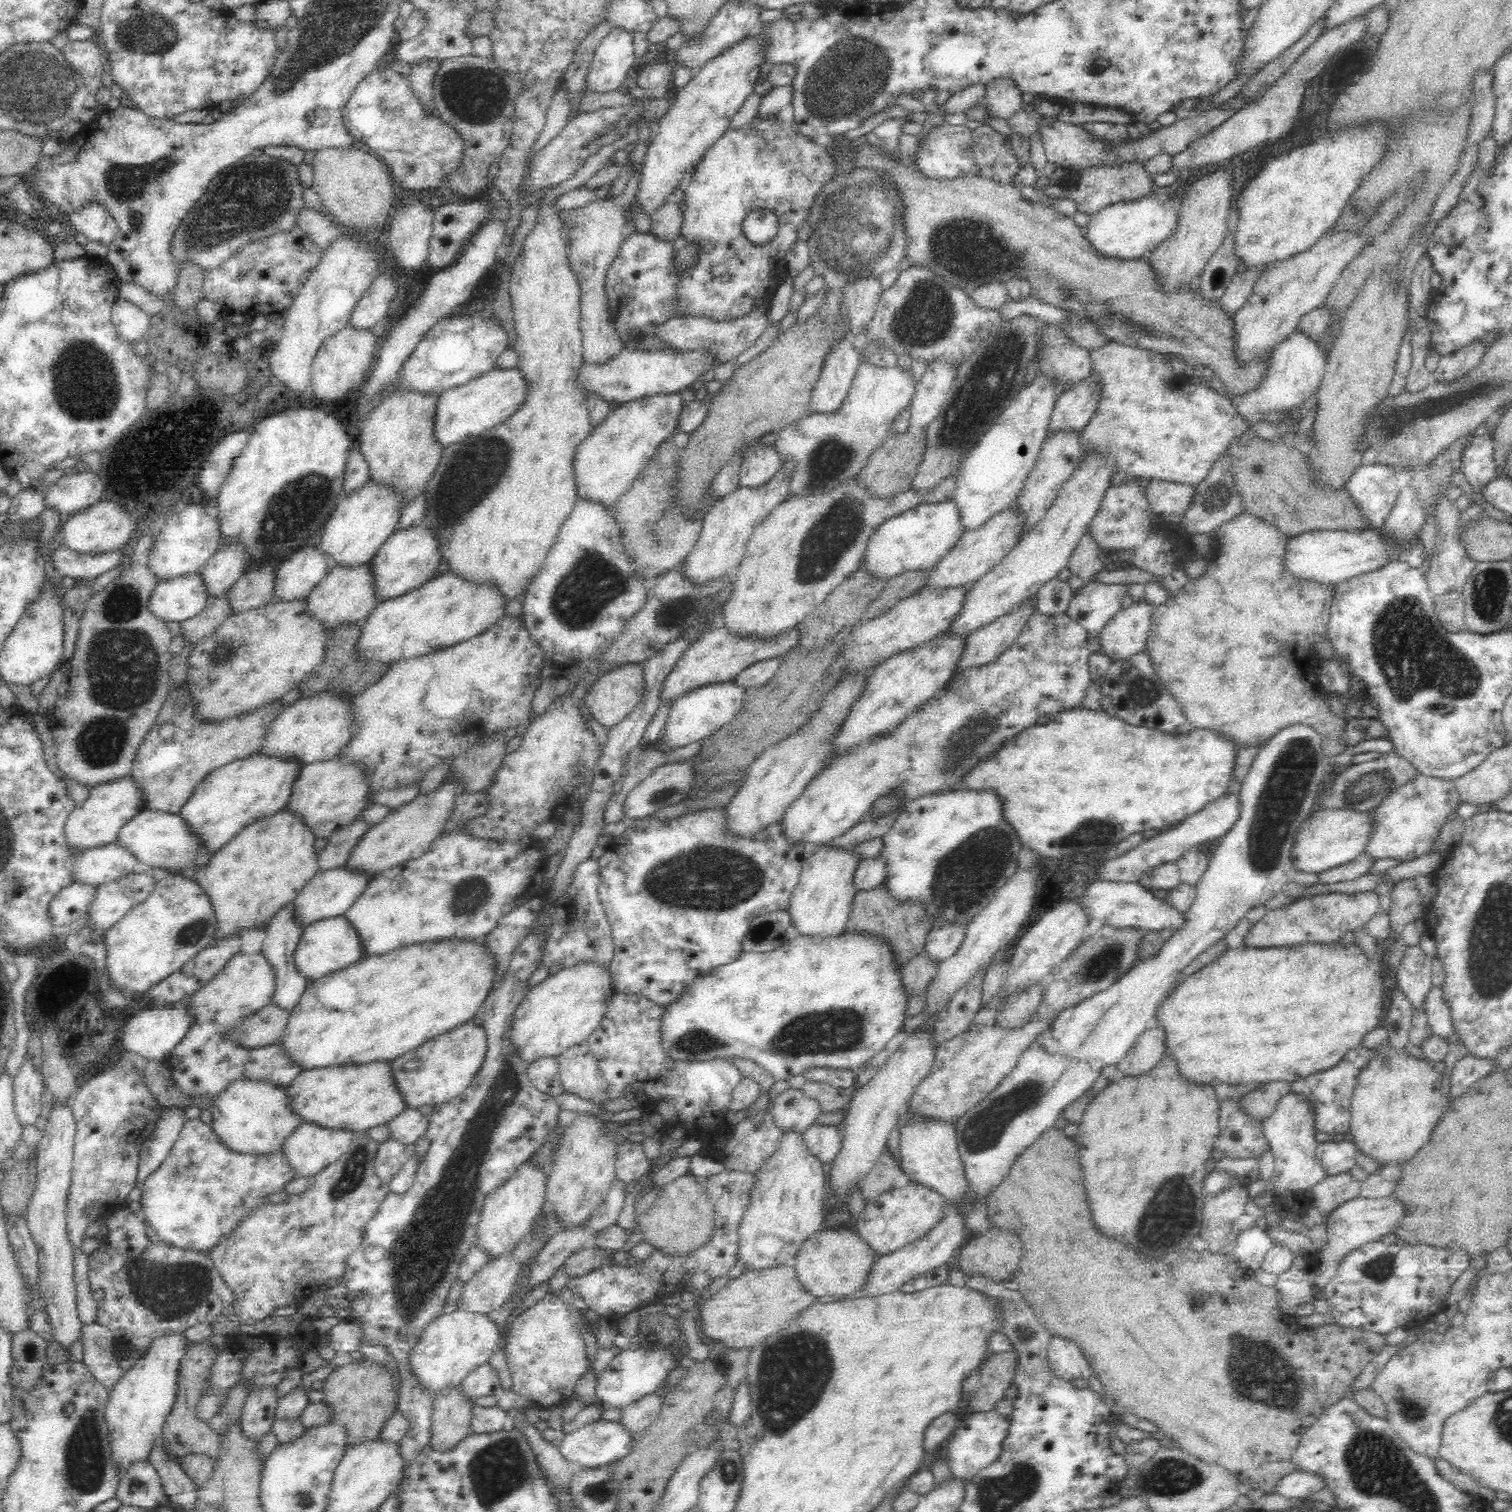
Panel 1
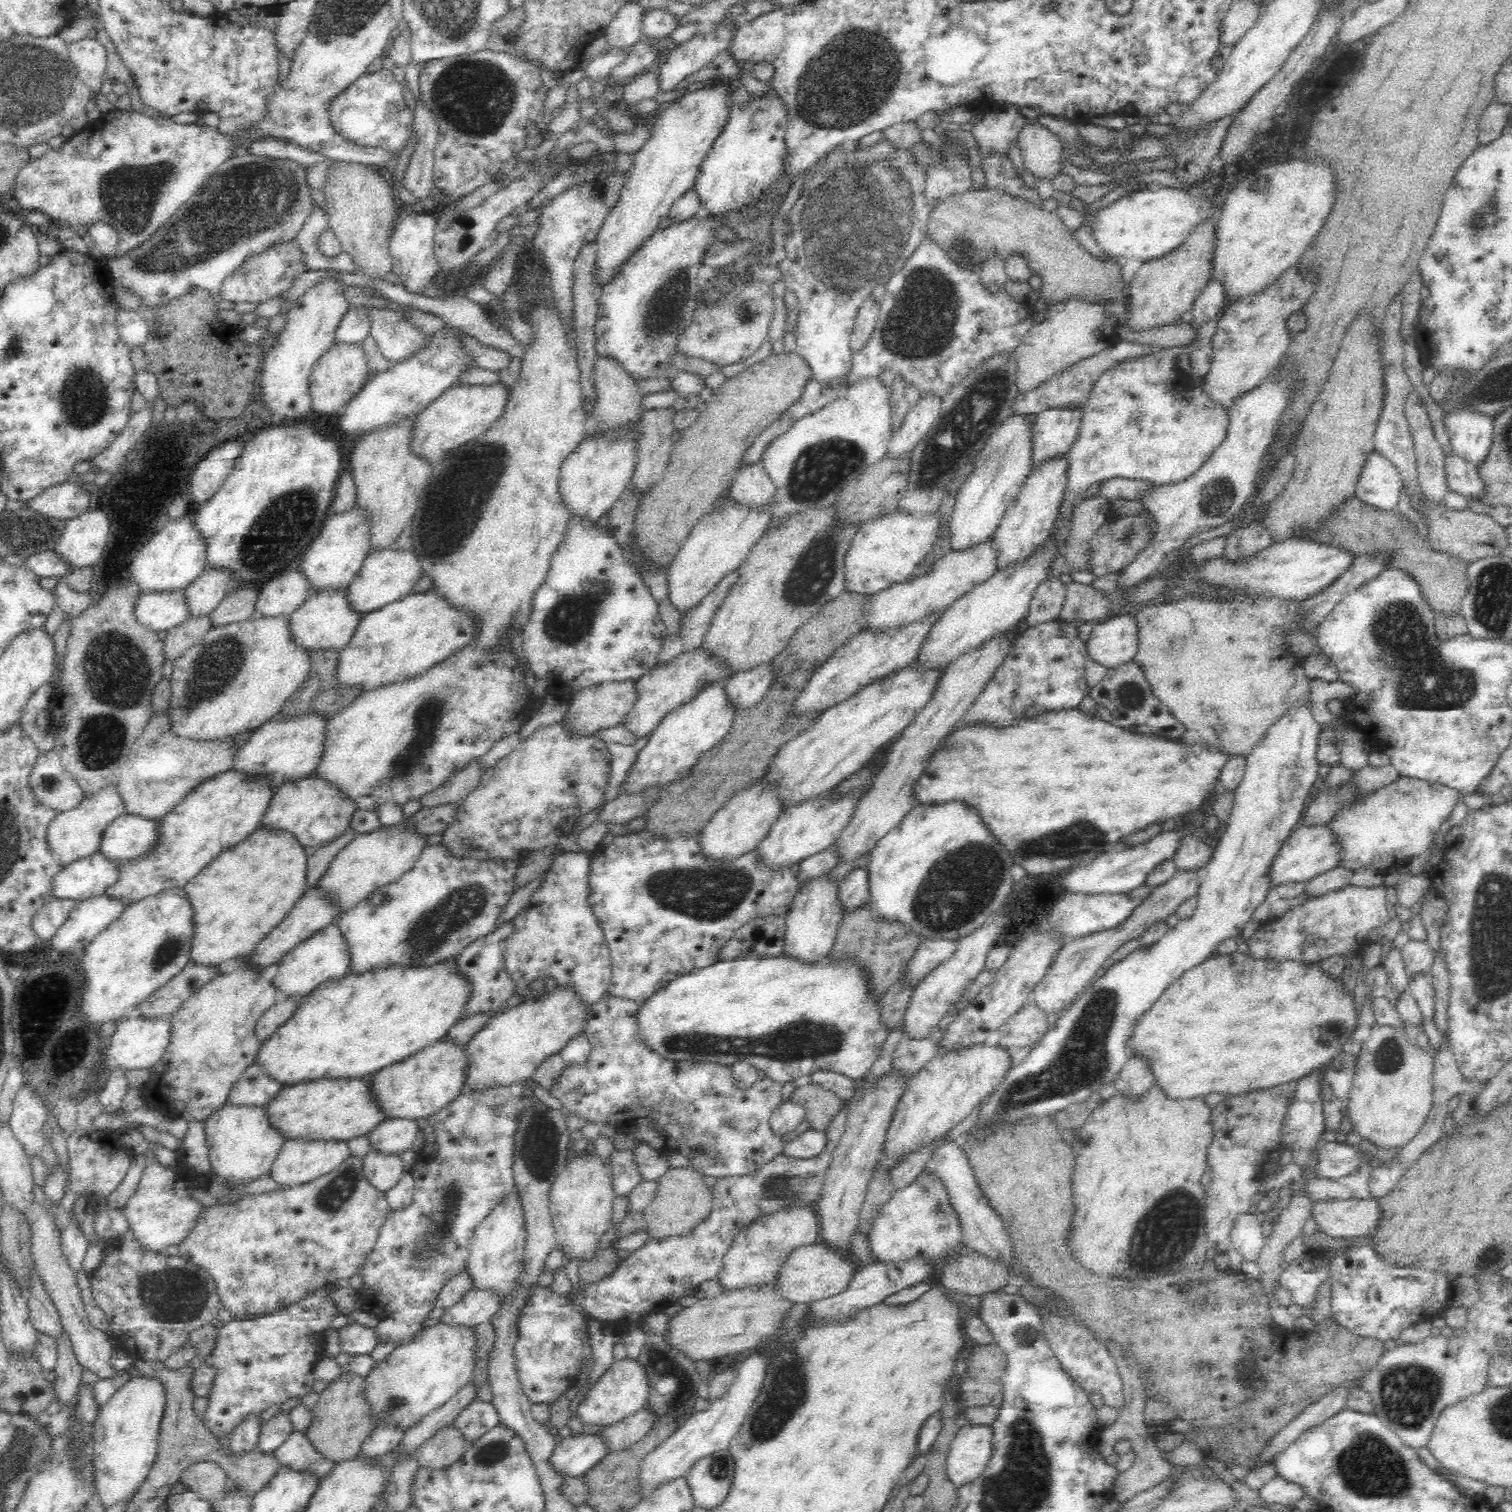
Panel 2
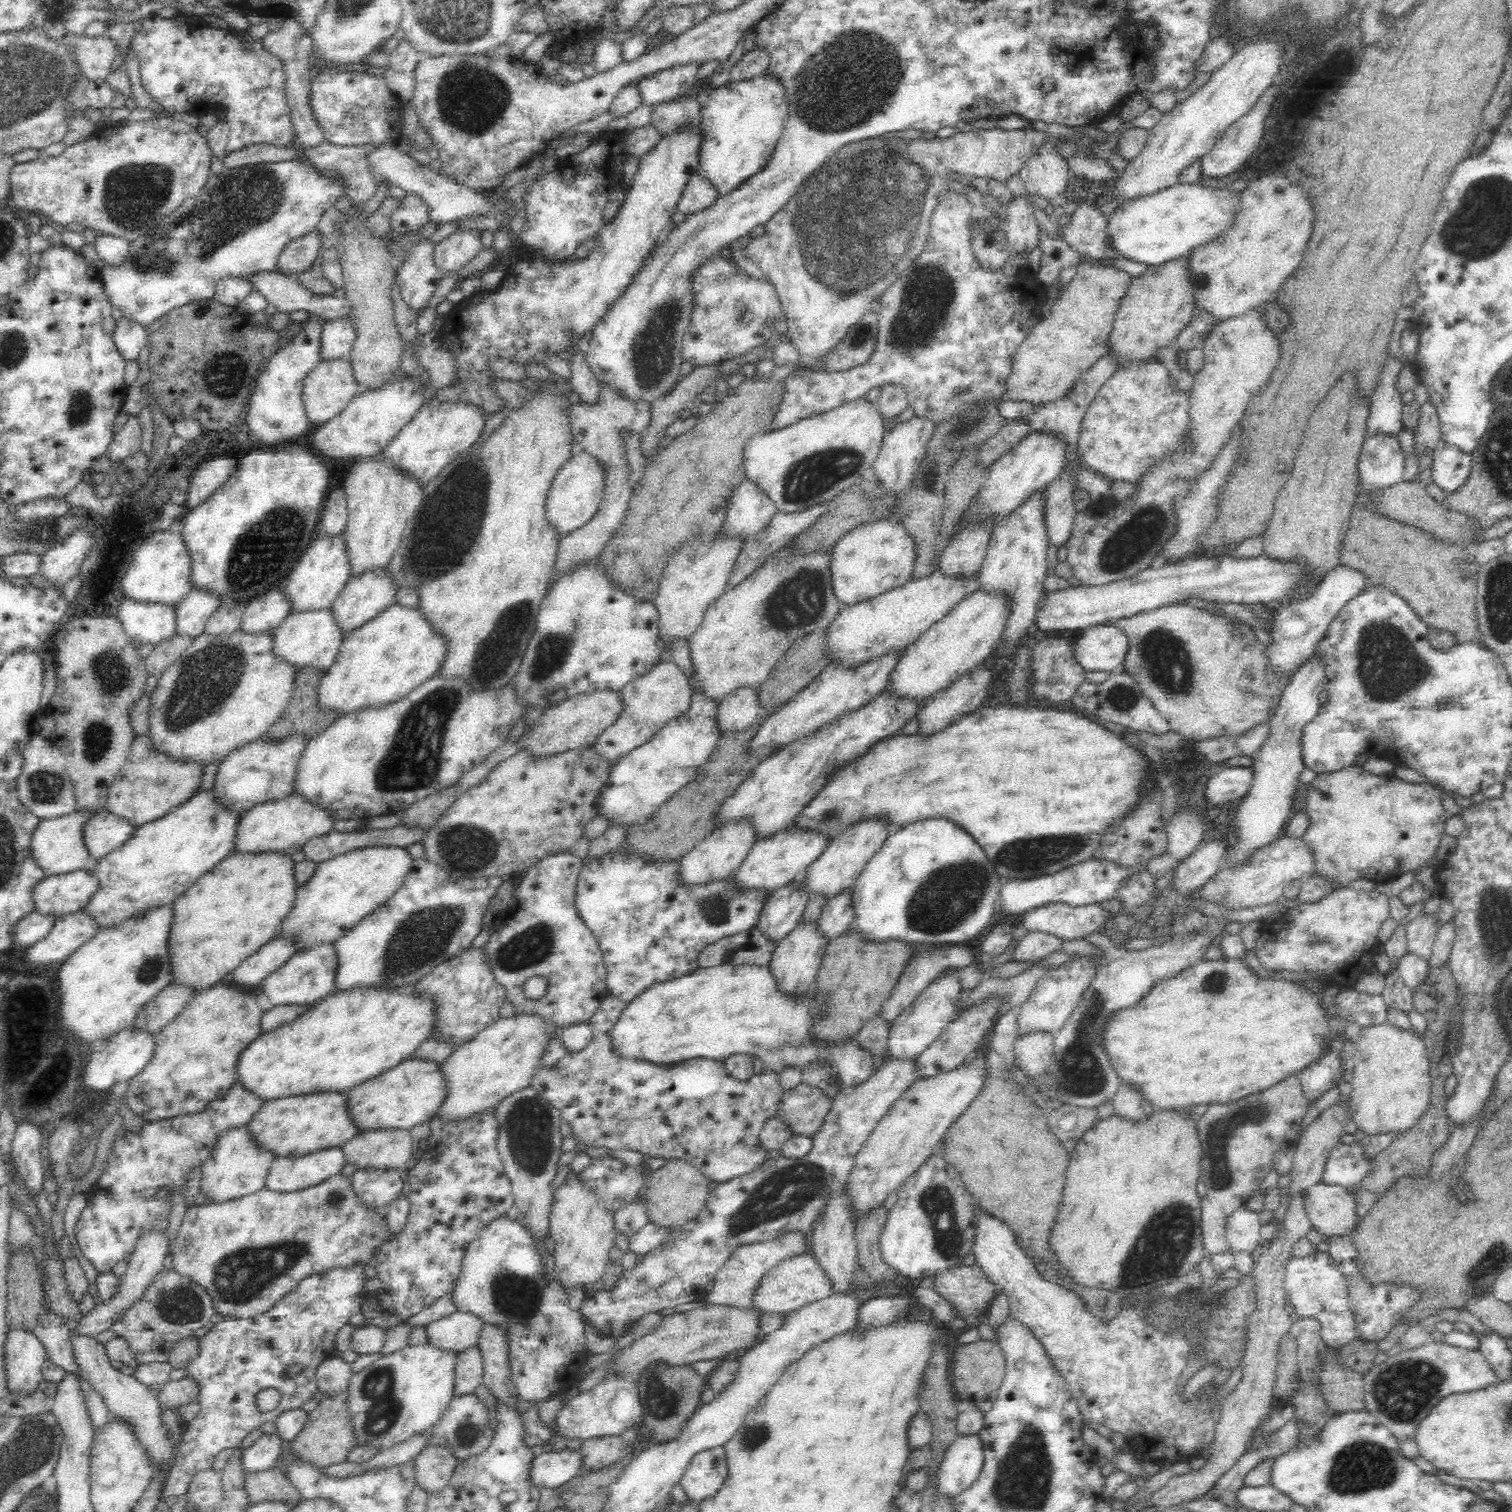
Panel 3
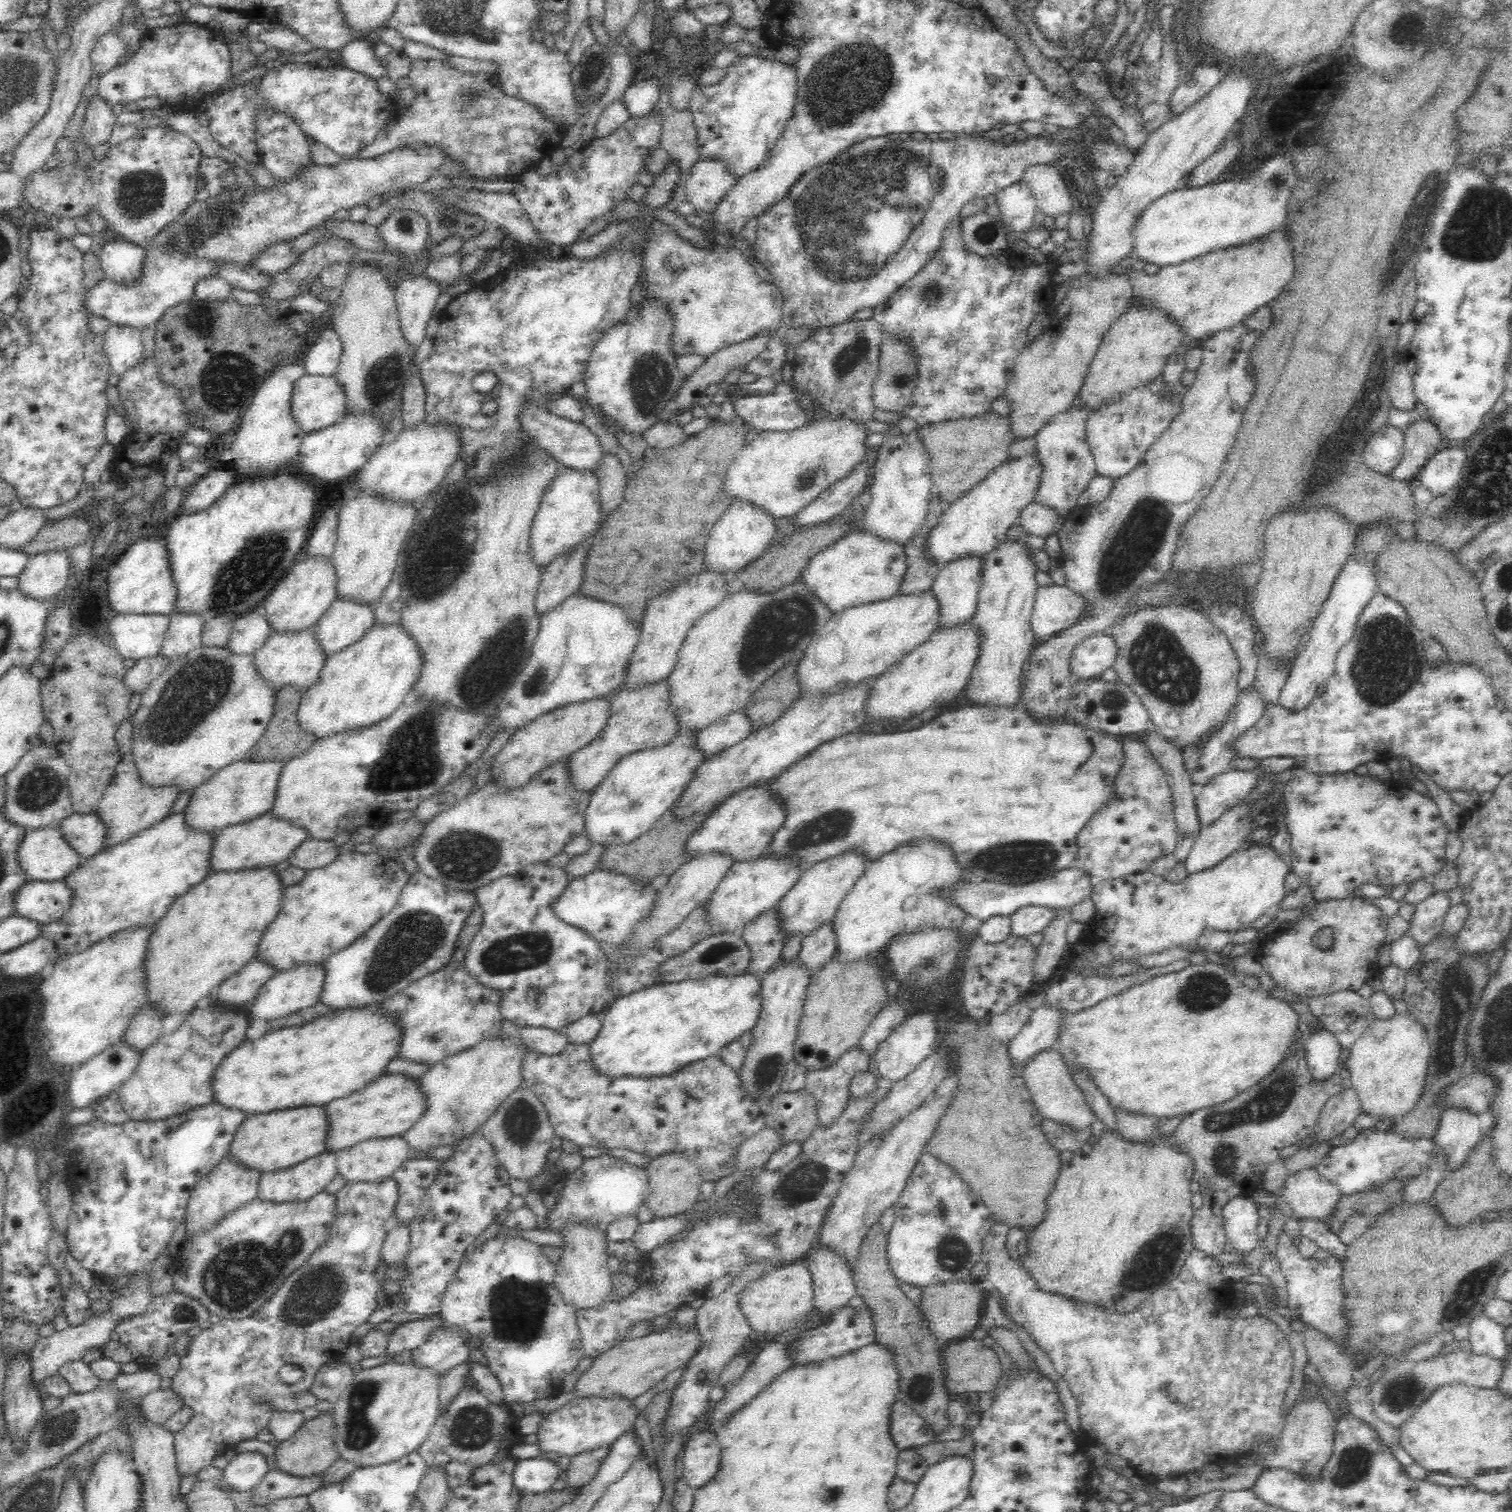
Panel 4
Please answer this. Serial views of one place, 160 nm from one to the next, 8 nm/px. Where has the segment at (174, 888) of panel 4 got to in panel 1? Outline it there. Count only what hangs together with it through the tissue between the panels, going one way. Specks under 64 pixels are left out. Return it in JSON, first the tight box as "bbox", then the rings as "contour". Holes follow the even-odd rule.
{"bbox":[181,752,302,853],"contour":[[[260,752],[233,760],[230,764],[215,768],[198,784],[188,803],[181,809],[182,817],[207,840],[211,852],[216,853],[244,827],[286,808],[302,765],[297,757]]]}

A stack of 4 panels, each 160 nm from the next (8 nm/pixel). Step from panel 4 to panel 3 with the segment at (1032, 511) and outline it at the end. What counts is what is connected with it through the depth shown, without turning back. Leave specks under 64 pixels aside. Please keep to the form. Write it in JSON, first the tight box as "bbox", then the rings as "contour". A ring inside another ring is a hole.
{"bbox":[1046,360,1193,548],"contour":[[[1157,360],[1126,364],[1110,376],[1084,413],[1074,461],[1065,462],[1062,472],[1048,484],[1046,527],[1050,544],[1060,548],[1069,543],[1077,513],[1074,492],[1079,488],[1078,476],[1082,472],[1091,471],[1112,481],[1138,483],[1171,457],[1182,457],[1193,428],[1189,408],[1189,394],[1183,393],[1168,368]]]}

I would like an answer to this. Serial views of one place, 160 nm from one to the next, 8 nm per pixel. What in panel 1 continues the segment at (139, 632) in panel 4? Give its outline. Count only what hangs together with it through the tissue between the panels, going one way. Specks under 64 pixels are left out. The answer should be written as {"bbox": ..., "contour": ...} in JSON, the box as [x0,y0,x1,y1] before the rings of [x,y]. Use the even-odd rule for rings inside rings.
{"bbox":[150,571,209,622],"contour":[[[201,571],[162,579],[150,598],[151,612],[166,622],[184,622],[204,610],[209,597]]]}

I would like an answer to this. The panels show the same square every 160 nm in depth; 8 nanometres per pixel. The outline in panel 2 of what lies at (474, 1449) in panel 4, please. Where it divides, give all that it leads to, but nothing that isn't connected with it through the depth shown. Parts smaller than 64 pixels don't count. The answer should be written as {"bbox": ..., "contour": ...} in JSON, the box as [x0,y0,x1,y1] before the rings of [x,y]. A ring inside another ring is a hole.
{"bbox":[454,1399,501,1443],"contour":[[[476,1399],[458,1414],[454,1424],[470,1443],[493,1430],[501,1421],[492,1402]]]}

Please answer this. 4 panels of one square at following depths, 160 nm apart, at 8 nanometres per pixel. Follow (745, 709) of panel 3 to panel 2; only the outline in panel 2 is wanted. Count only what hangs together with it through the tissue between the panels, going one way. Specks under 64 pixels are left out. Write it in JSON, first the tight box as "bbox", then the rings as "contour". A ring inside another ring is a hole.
{"bbox":[724,662,776,708],"contour":[[[765,662],[734,673],[724,681],[724,688],[736,708],[751,707],[762,700],[776,677],[774,663]]]}

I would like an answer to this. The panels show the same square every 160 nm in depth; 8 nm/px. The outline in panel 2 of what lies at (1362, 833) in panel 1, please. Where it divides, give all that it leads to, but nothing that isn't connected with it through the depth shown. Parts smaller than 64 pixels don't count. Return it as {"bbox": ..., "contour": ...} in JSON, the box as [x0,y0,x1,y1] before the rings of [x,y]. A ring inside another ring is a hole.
{"bbox":[1267,824,1344,887],"contour":[[[1330,824],[1299,825],[1288,838],[1285,846],[1282,846],[1280,854],[1274,858],[1274,865],[1267,876],[1273,880],[1275,887],[1287,882],[1306,883],[1308,880],[1339,866],[1344,854],[1344,846]]]}

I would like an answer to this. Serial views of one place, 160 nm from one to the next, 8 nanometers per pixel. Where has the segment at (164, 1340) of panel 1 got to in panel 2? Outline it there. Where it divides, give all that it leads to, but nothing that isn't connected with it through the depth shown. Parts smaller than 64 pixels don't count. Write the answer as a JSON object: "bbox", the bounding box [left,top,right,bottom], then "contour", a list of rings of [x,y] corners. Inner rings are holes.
{"bbox":[91,1375,166,1507],"contour":[[[137,1375],[130,1377],[110,1398],[101,1404],[100,1412],[94,1426],[91,1450],[94,1452],[94,1467],[98,1481],[99,1500],[107,1507],[116,1501],[129,1499],[138,1492],[150,1467],[154,1464],[158,1452],[158,1441],[161,1432],[162,1418],[166,1410],[166,1385],[160,1377],[154,1375]]]}

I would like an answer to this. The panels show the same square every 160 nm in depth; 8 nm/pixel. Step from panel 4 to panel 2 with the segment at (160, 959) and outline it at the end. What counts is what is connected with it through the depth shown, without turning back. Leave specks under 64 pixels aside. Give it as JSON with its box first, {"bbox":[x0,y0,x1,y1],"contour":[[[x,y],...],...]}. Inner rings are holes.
{"bbox":[186,827,308,965],"contour":[[[258,827],[246,840],[242,840],[239,844],[224,850],[214,860],[211,860],[206,868],[204,868],[194,879],[191,879],[186,884],[186,893],[190,897],[190,901],[194,905],[194,923],[196,923],[196,934],[194,934],[193,952],[190,960],[200,963],[210,963],[220,965],[222,962],[230,959],[244,959],[250,953],[255,951],[256,946],[265,938],[265,936],[290,912],[290,909],[296,904],[296,901],[301,897],[304,888],[307,887],[308,866],[305,847],[298,841],[294,832],[285,828],[276,827]]]}

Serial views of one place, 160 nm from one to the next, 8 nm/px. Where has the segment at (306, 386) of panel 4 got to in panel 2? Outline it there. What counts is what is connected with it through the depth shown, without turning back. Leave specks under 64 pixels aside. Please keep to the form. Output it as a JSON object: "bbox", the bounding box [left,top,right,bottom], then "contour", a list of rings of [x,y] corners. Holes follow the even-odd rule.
{"bbox":[310,341,372,414],"contour":[[[335,341],[314,364],[310,376],[311,409],[326,414],[341,413],[368,382],[368,376],[372,374],[368,361],[363,342],[349,344]]]}

